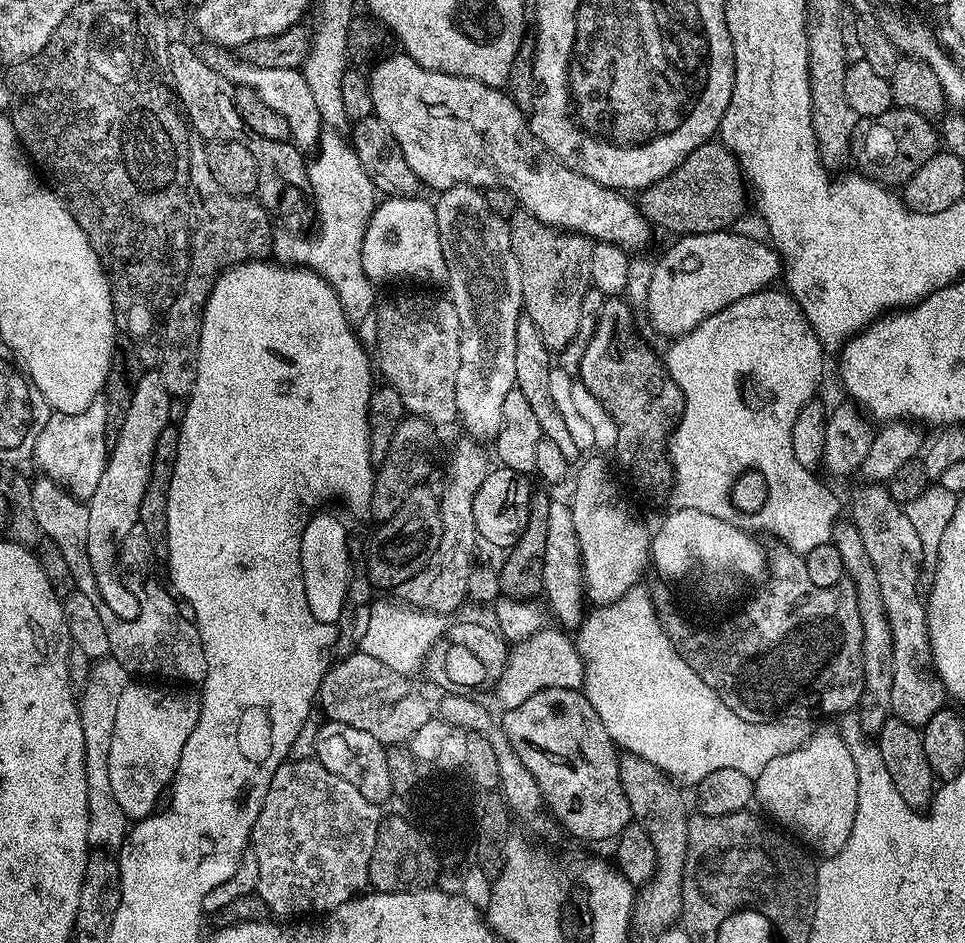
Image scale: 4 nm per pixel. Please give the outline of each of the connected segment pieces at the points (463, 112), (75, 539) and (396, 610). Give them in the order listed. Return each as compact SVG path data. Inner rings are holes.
M406 54L399 55L389 60L381 59L368 76L372 111L388 127L390 134L394 134L406 162L410 162L410 168L418 174L421 185L428 187L429 184L435 190L453 188L455 184L469 184L481 190L505 188L514 194L517 205L523 211L544 224L565 232L577 232L593 242L616 244L625 250L640 248L651 238L653 225L640 213L637 201L623 191L602 186L561 164L556 155L532 133L529 117L519 109L507 91L491 88L470 78L435 72L414 63Z
M47 478L33 479L32 505L34 506L34 518L38 522L41 533L45 537L53 539L62 552L62 557L66 558L66 563L70 568L73 578L76 580L76 587L79 591L85 592L94 602L102 620L114 620L116 615L106 602L102 602L102 594L98 594L98 582L92 569L92 563L88 557L88 505L85 501L77 500L75 496L68 494L68 489L61 484L55 484Z
M378 602L367 609L366 630L358 648L370 654L370 658L378 658L382 666L390 666L390 670L411 677L412 672L425 667L430 650L441 640L445 631L445 617L437 612L424 612L403 602Z

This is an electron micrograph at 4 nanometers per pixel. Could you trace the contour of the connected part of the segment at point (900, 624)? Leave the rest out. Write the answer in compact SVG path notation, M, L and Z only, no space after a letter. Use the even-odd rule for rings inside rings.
M868 482L864 486L852 504L850 519L858 534L862 534L862 544L870 554L884 613L890 622L892 716L907 724L922 726L946 706L944 684L936 673L928 641L928 610L922 592L920 596L920 559L926 552L926 546L921 542L918 530L914 530L914 522L910 522L907 511L888 493L883 483Z

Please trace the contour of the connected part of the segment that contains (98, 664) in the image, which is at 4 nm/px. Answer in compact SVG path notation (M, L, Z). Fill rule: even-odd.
M101 658L91 665L92 673L84 684L84 693L79 693L78 703L82 718L82 738L86 746L86 806L88 807L88 843L97 849L107 849L107 844L119 846L128 835L130 821L128 815L118 806L118 798L114 798L114 789L110 786L110 738L114 735L114 718L118 715L118 698L122 698L122 690L130 683L130 673L117 661Z

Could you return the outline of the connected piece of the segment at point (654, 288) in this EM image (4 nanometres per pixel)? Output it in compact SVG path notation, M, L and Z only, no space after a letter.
M737 230L722 232L693 232L681 235L664 252L664 257L655 261L650 278L650 290L646 307L648 307L648 320L656 332L661 332L667 338L684 336L692 332L706 318L726 310L734 302L756 292L771 289L775 280L782 276L782 261L779 252L771 243L763 244L752 236L743 236Z

